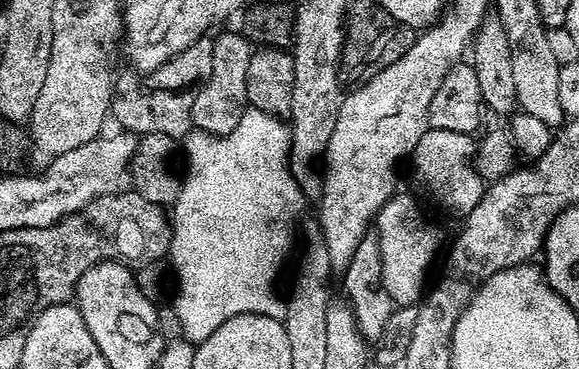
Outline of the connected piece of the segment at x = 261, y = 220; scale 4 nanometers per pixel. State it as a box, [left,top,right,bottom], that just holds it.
[169,107,302,341]

